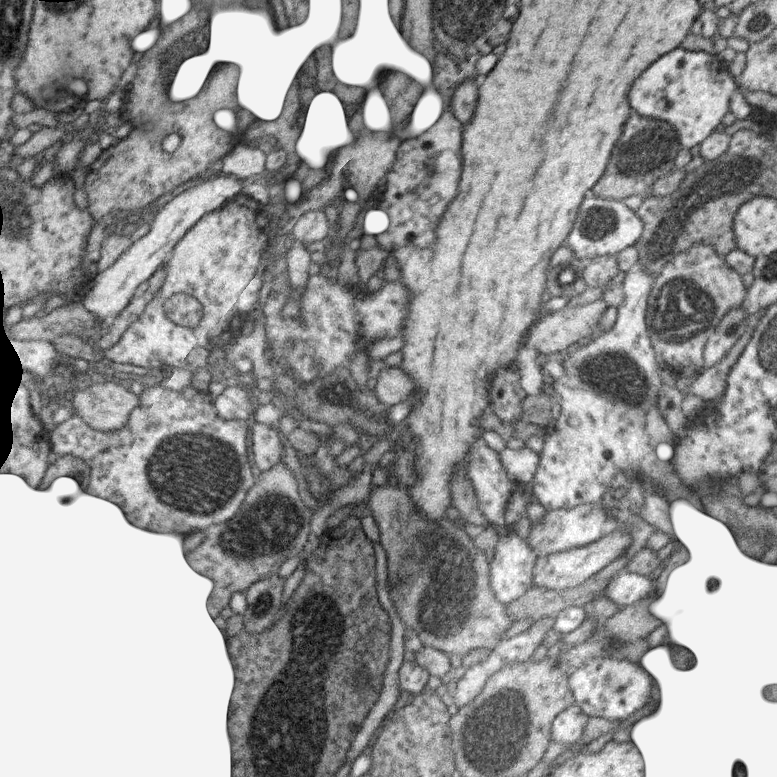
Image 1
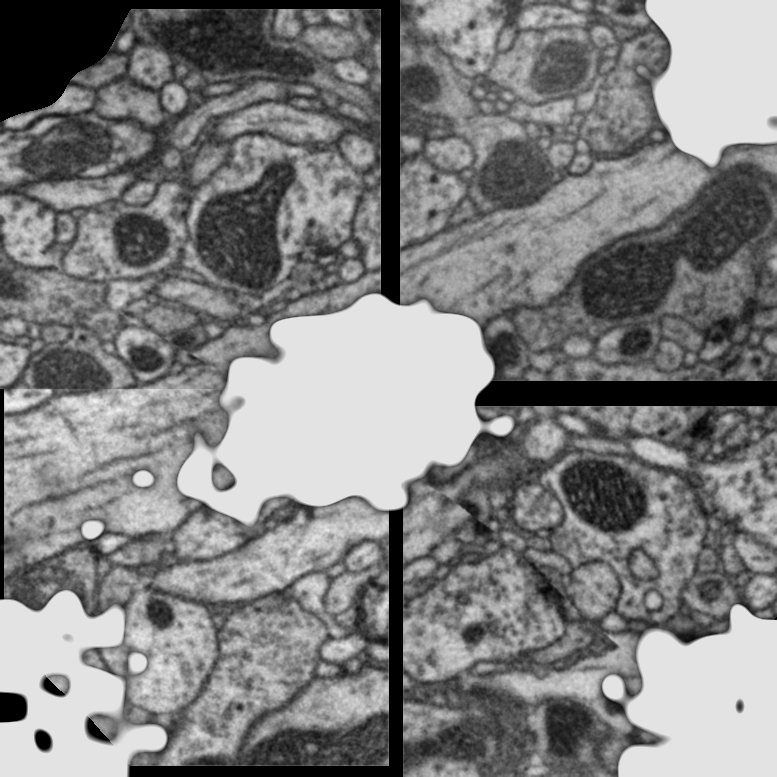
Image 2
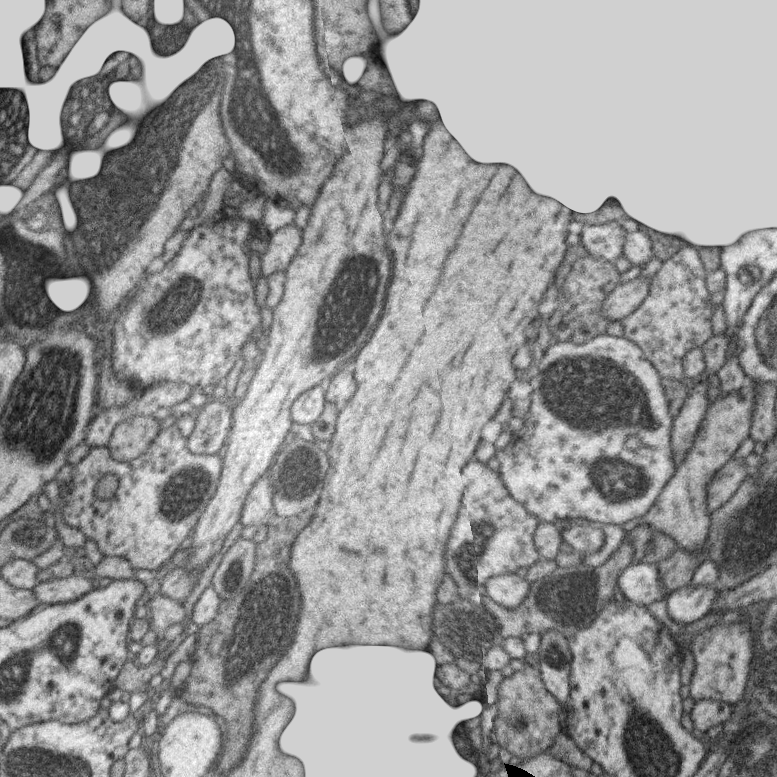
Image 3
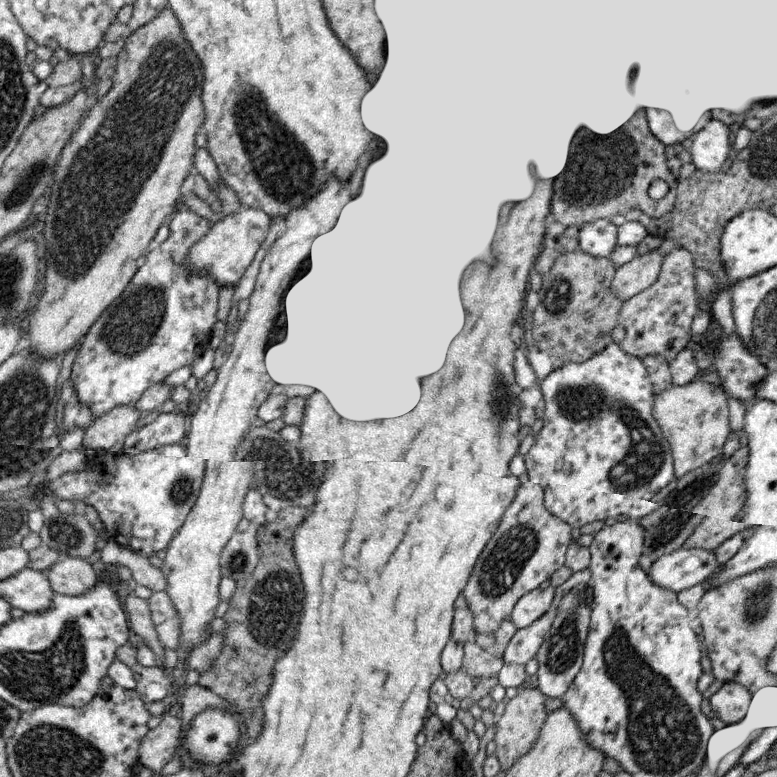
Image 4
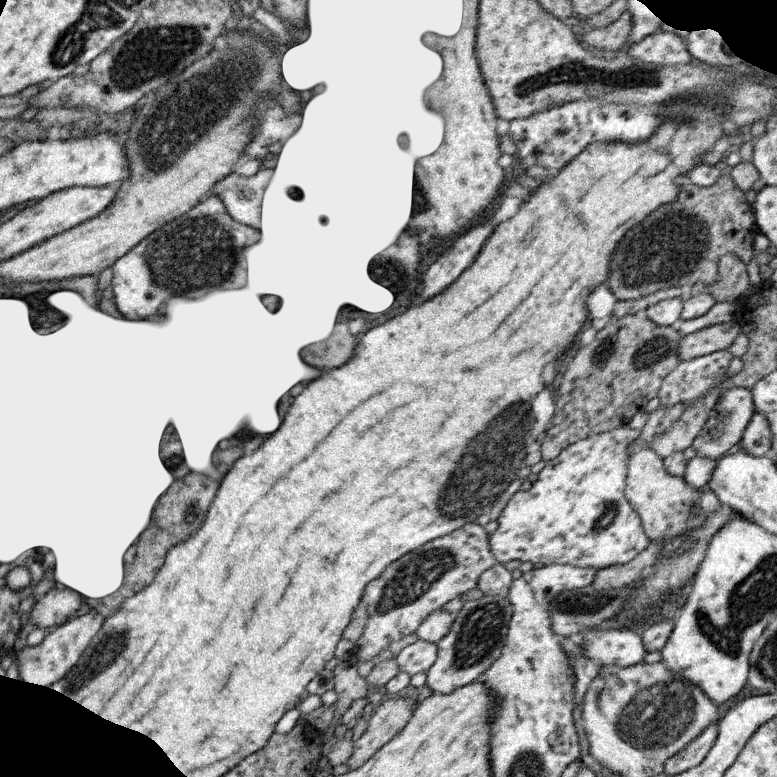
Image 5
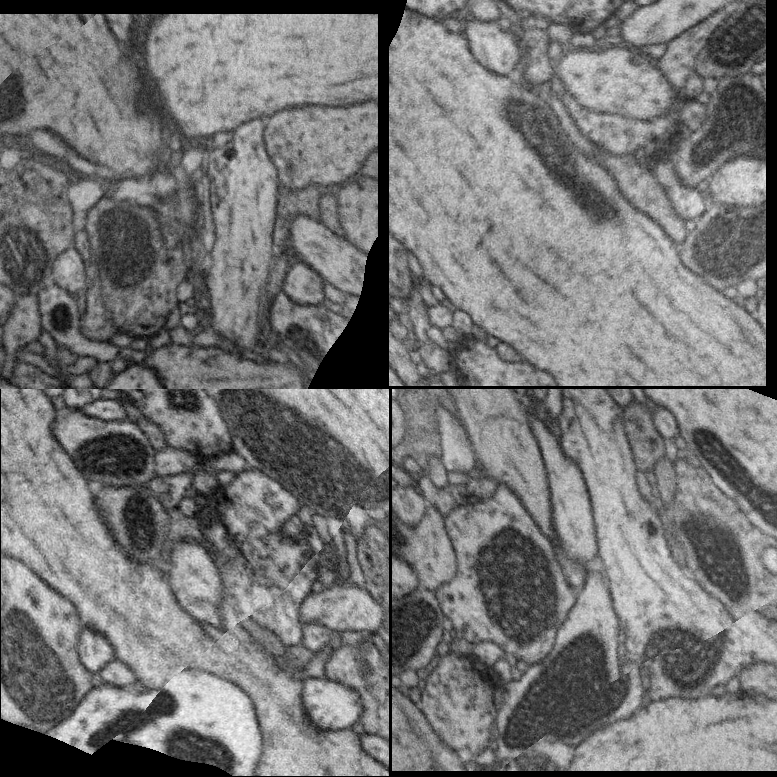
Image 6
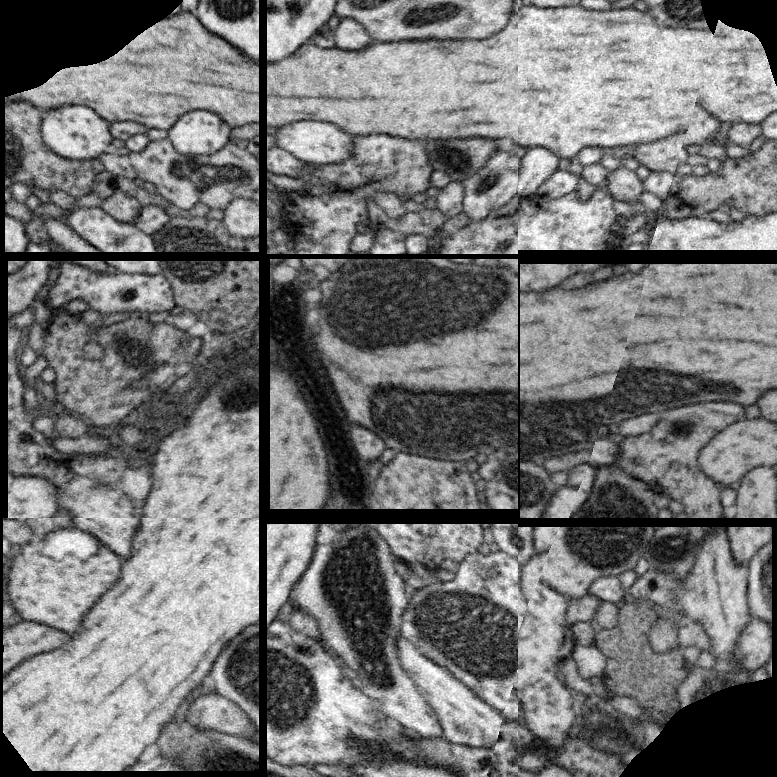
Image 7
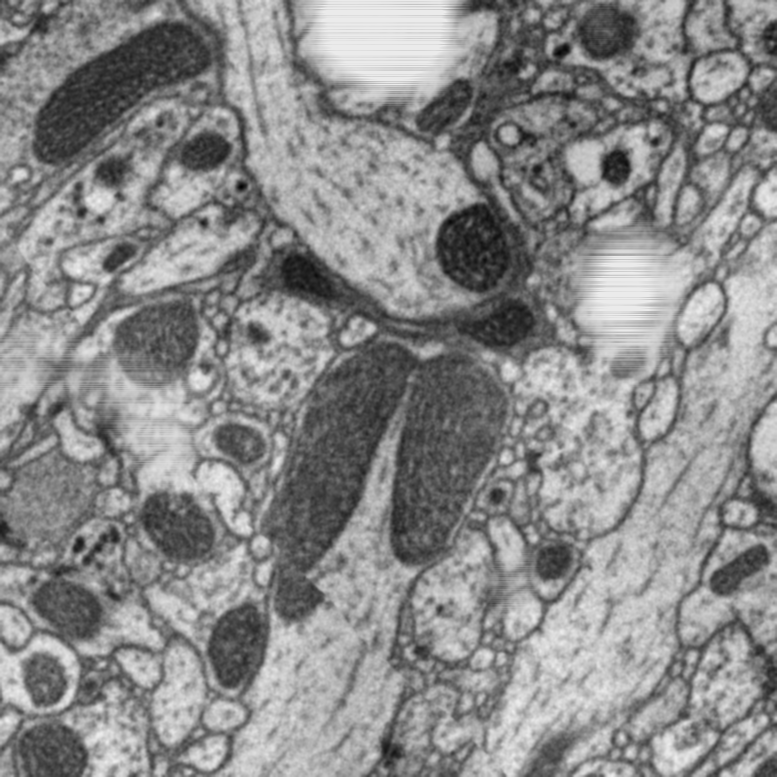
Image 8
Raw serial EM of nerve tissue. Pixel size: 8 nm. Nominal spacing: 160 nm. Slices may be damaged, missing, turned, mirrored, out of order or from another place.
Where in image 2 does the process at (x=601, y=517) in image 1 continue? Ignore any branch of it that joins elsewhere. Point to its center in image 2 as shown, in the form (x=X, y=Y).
(x=363, y=153)

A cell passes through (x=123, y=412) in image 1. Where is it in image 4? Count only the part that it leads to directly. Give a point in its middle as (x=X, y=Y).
(x=104, y=432)

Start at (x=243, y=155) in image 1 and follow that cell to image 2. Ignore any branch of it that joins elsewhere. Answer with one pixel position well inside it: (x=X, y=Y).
(x=341, y=650)

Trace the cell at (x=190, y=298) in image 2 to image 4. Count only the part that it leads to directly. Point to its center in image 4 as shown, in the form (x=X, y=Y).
(x=635, y=276)

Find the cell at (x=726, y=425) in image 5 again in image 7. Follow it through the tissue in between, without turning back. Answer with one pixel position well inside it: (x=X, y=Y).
(x=233, y=172)

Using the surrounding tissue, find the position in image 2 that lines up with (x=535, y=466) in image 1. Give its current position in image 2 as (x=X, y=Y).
(x=352, y=234)

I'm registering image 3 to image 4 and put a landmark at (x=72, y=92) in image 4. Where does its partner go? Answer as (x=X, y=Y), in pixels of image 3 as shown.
(x=85, y=107)

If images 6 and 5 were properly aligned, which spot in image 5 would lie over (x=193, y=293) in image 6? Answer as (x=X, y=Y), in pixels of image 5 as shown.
(x=694, y=167)

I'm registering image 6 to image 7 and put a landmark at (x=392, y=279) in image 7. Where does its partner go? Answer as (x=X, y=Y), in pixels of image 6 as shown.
(x=288, y=458)

